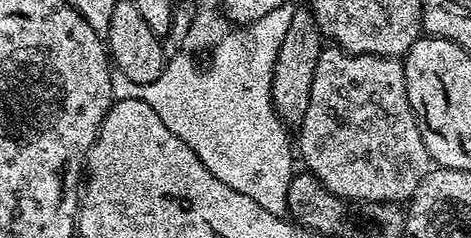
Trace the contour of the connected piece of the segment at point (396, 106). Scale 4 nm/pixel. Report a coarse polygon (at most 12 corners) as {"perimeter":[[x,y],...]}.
{"perimeter":[[322,48],[304,168],[408,202],[431,168],[396,57]]}

